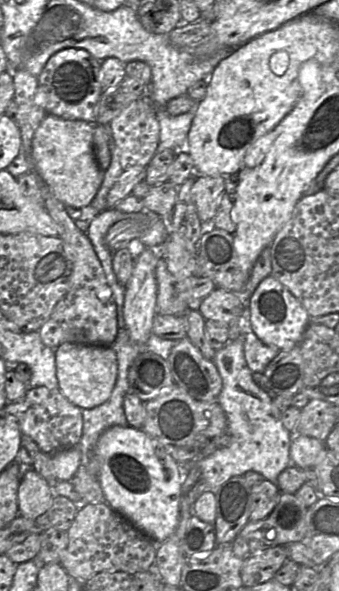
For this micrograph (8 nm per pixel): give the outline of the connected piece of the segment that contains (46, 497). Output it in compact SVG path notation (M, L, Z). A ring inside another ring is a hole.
M32 467L25 468L21 474L17 504L19 516L30 520L43 515L52 504L52 490Z

